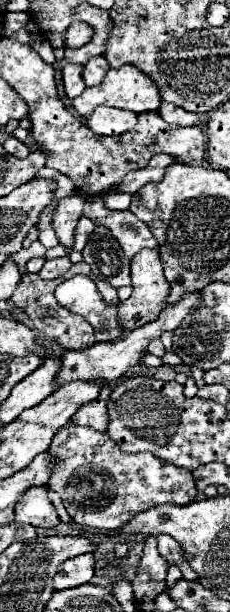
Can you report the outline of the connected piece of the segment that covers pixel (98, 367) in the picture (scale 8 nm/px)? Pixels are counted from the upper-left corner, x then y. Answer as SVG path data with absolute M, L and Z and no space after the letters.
M199 292L187 294L187 296L183 296L181 302L173 304L173 306L167 306L167 308L159 314L159 318L157 318L155 322L149 322L149 324L145 324L145 326L141 326L141 328L129 332L125 338L121 338L121 340L117 340L117 342L97 342L97 344L93 344L91 348L85 348L85 350L71 350L71 352L65 352L65 354L61 356L61 368L59 368L59 372L57 372L55 384L57 384L57 386L63 386L63 384L69 384L69 382L73 382L73 380L85 380L85 382L93 382L93 380L95 380L95 382L103 382L103 384L117 382L129 368L133 368L133 366L141 360L141 356L145 354L145 348L147 348L147 344L149 344L151 340L159 338L159 336L161 336L163 332L167 332L167 330L175 330L175 328L183 322L183 318L185 318L193 308L197 308L199 304L201 304Z

